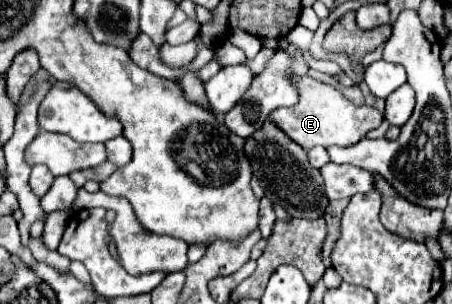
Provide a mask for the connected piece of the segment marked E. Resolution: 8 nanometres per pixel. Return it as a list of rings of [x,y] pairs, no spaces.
[[[297,77],[295,87],[299,91],[299,103],[293,107],[283,107],[273,111],[271,121],[285,131],[297,145],[301,145],[305,151],[309,151],[315,145],[321,147],[331,147],[331,145],[339,145],[339,147],[349,147],[355,145],[357,141],[361,141],[365,137],[367,131],[377,129],[383,121],[383,115],[373,109],[373,107],[355,107],[349,99],[345,99],[341,95],[341,91],[337,91],[331,85],[325,85],[313,77]]]

